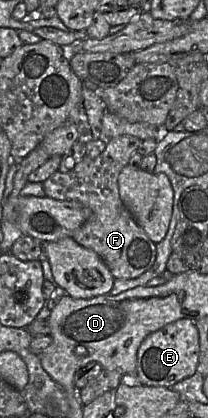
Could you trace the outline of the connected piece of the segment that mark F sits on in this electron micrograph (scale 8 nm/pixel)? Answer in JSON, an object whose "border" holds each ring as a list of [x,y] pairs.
{"border":[[[101,155],[84,157],[68,172],[56,171],[44,182],[45,196],[56,200],[73,200],[90,211],[88,219],[77,228],[72,238],[80,245],[95,251],[110,272],[118,279],[134,279],[149,270],[156,260],[156,244],[138,224],[123,204],[118,187],[118,177],[123,166],[106,161]]]}

